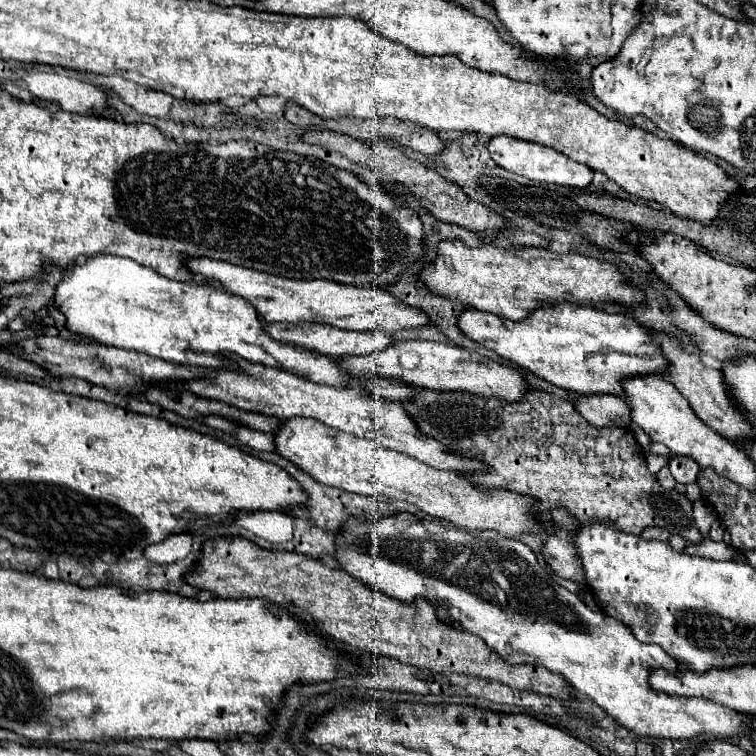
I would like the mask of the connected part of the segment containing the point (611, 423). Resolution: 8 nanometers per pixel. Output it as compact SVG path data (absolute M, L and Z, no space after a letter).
M589 395L575 399L577 413L593 427L629 427L629 409L617 395Z

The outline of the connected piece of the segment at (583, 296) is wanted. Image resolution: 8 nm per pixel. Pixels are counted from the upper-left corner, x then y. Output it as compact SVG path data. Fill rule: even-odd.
M439 241L437 243L437 257L433 263L427 263L419 273L419 281L435 295L455 299L465 303L467 307L483 309L495 315L501 315L511 321L521 321L533 309L541 307L543 303L591 303L593 307L601 307L605 303L625 303L635 305L641 303L643 295L625 283L625 277L609 263L597 261L593 257L573 255L573 253L555 253L541 247L499 247L499 245L481 245L469 247L463 241Z

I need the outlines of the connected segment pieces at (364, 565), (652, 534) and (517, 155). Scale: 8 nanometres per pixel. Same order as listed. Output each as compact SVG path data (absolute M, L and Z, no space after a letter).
M413 513L385 515L379 521L349 517L335 537L337 547L333 551L333 561L337 569L345 571L357 581L373 585L375 589L397 601L413 603L417 597L423 597L435 609L443 607L451 621L459 623L463 631L481 637L507 663L537 663L551 673L563 675L577 693L585 693L619 725L631 729L637 735L691 739L701 733L711 733L715 737L731 737L737 735L739 727L747 721L747 715L735 713L733 709L721 707L709 699L679 697L653 691L647 683L649 669L663 667L669 673L675 673L675 659L669 657L659 645L639 643L633 637L631 629L627 625L621 625L621 621L601 611L593 613L589 607L585 607L585 603L577 595L561 587L555 577L539 565L535 553L517 539L481 539L455 527L443 527L433 521L423 521Z
M649 527L649 529L645 529L643 533L641 533L645 539L657 539L657 541L669 541L669 531L665 531L665 529L661 529L661 527Z
M497 135L489 141L489 153L491 153L491 159L511 171L511 173L517 173L517 175L523 175L527 179L533 179L533 181L539 181L539 183L555 183L555 185L567 185L567 187L579 187L579 189L585 189L589 183L591 183L591 177L593 177L593 169L569 159L567 155L551 149L551 147L543 147L539 143L529 143L529 141L521 141L521 139L513 139L513 137L507 137L507 135Z

